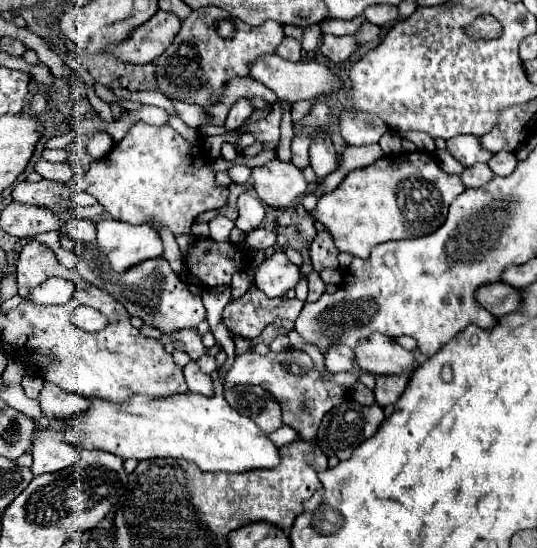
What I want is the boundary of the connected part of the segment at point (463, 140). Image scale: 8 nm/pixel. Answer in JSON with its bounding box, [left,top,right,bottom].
[446,135,492,167]

